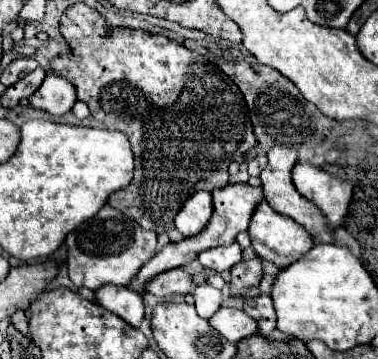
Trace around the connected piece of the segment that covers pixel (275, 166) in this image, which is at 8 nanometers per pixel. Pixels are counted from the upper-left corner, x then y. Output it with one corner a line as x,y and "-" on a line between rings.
274,145
268,151
268,165
266,169
260,173
260,181
262,181
262,191
264,191
264,199
270,203
270,207
282,215
292,217
296,223
300,223
316,243
332,243
334,241
334,233
328,231
326,227
326,219
322,215
322,211
308,199
304,199
294,183
292,183
292,169
298,163
298,151
294,147
286,147
286,145

